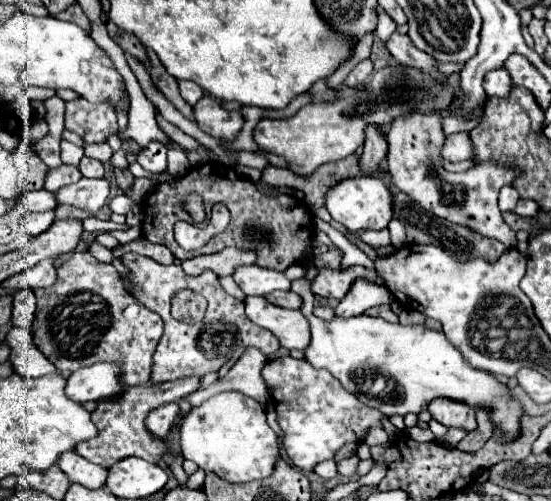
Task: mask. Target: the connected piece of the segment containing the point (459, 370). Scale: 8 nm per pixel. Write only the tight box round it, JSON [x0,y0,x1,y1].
[305,316,523,444]

